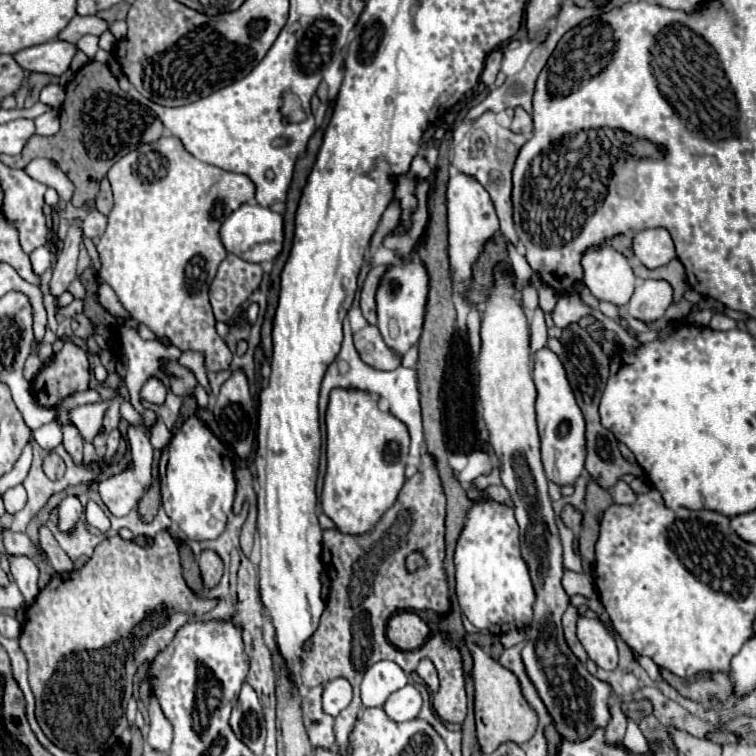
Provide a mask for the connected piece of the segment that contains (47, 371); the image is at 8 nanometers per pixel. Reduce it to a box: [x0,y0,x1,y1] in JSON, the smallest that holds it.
[34,342,88,408]

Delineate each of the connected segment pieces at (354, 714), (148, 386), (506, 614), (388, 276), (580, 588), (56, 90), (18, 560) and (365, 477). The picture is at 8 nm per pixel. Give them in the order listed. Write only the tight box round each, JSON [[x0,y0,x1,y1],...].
[[334,704,362,748],[140,376,168,404],[454,498,534,636],[376,258,428,356],[564,570,598,598],[40,86,64,108],[8,556,40,606],[322,390,408,534]]

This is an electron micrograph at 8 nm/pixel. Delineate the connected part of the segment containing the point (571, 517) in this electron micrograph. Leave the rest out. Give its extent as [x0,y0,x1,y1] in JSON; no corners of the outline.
[560,504,582,530]

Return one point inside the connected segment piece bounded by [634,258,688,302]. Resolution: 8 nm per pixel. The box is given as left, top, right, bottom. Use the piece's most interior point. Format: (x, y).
(673, 273)

